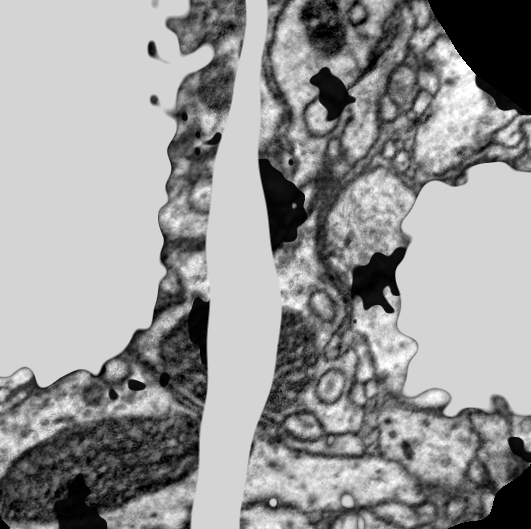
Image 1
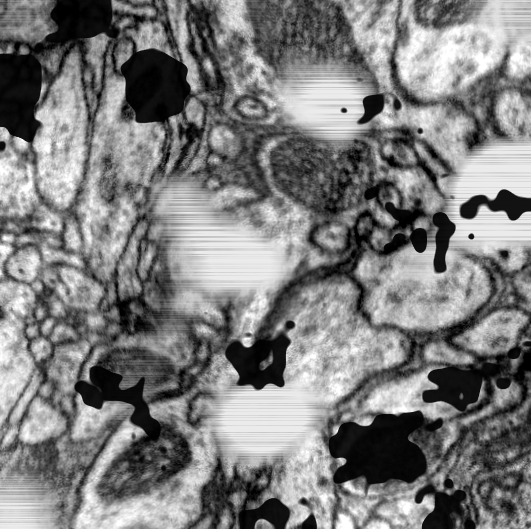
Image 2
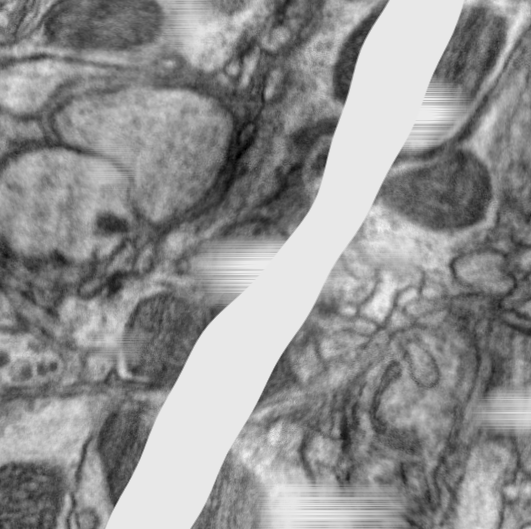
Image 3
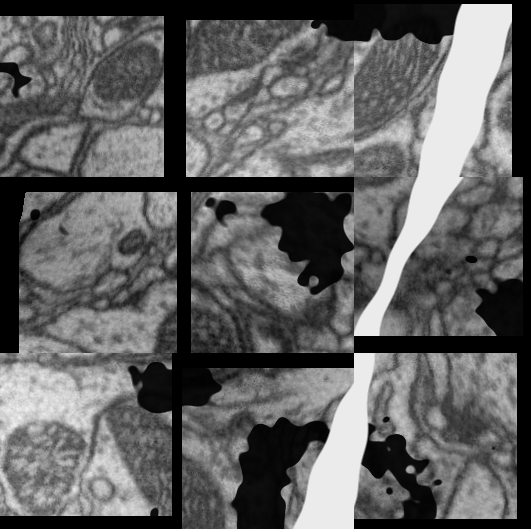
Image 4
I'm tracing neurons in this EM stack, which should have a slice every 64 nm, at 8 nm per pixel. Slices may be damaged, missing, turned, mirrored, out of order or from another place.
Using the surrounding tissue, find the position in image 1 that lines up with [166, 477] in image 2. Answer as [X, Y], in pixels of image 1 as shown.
[346, 17]

